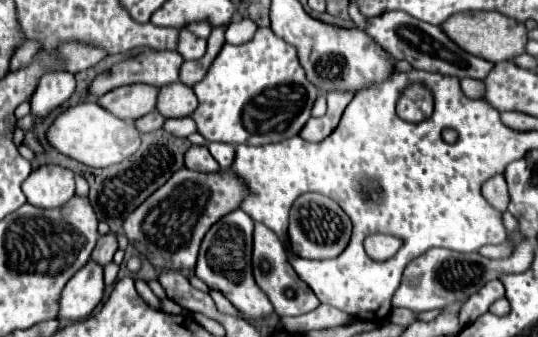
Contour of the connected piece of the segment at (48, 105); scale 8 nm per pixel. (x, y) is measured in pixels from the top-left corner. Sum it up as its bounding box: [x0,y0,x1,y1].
[29,72,75,122]

